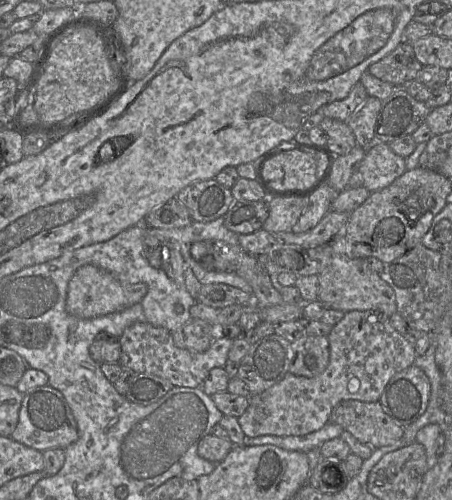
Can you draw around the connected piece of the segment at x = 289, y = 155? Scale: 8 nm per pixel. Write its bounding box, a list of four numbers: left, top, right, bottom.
[262,151,315,192]

